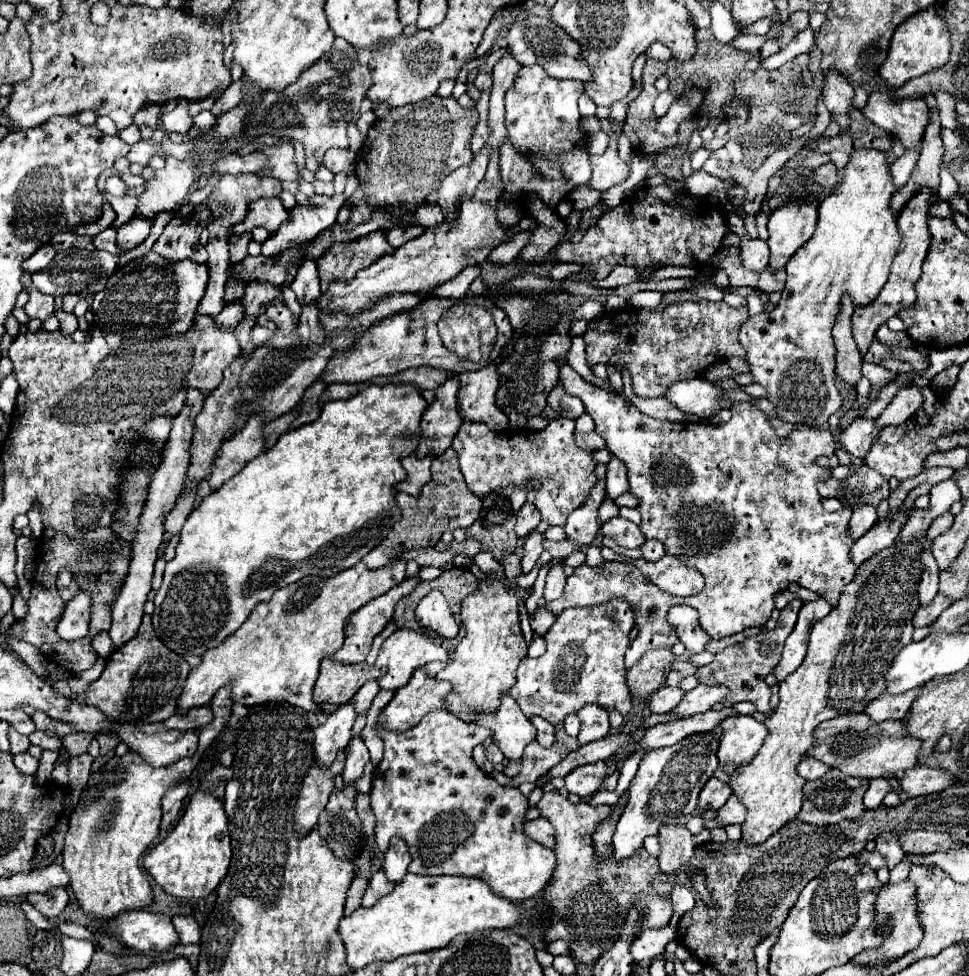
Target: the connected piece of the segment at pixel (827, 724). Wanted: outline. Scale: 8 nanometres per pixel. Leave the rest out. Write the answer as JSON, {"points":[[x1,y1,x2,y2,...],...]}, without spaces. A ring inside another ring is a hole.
{"points":[[856,713,856,715,834,717,820,723,820,727,816,729,816,743,812,751,808,751,808,755,820,759,822,763,828,763,830,767,840,769,846,775,874,779,884,777,888,773,902,775,904,771,918,767,920,747,922,741,914,739,906,731,904,719,872,723,870,717,866,717,866,713]]}

